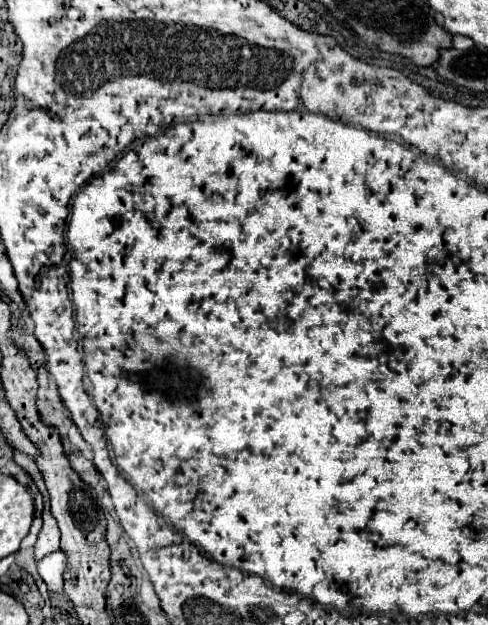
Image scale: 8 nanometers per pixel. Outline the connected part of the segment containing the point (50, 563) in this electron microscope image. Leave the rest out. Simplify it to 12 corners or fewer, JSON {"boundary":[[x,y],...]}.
{"boundary":[[56,551],[38,561],[50,593],[62,593],[64,553]]}

